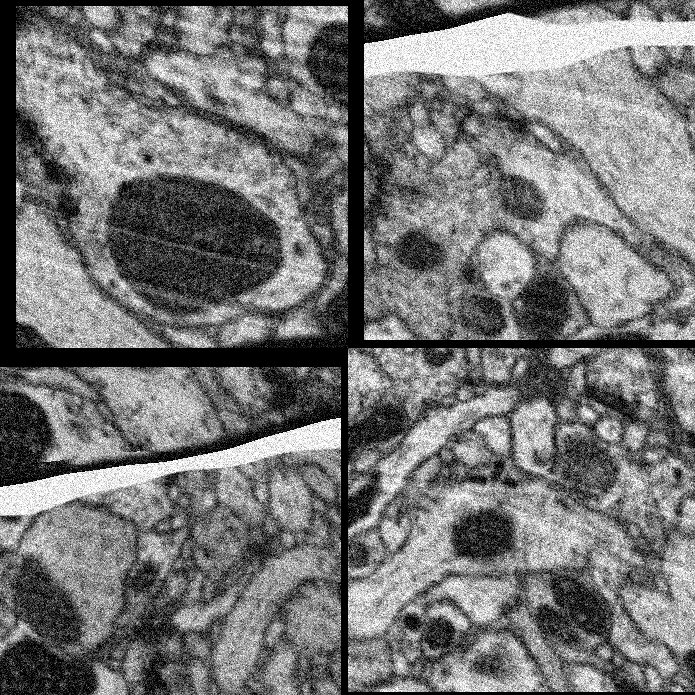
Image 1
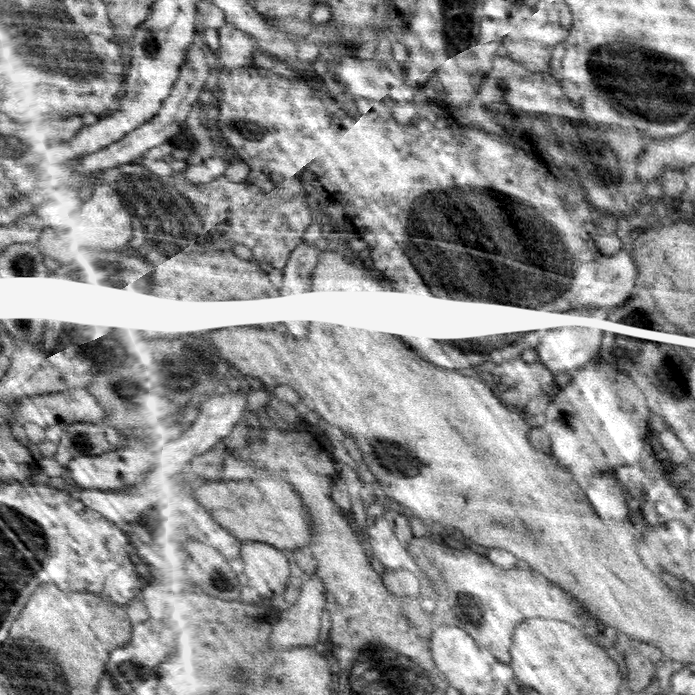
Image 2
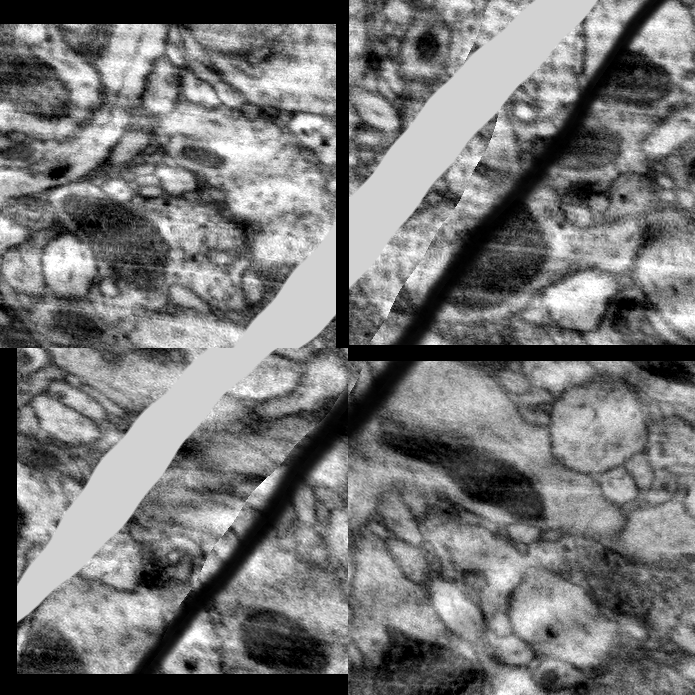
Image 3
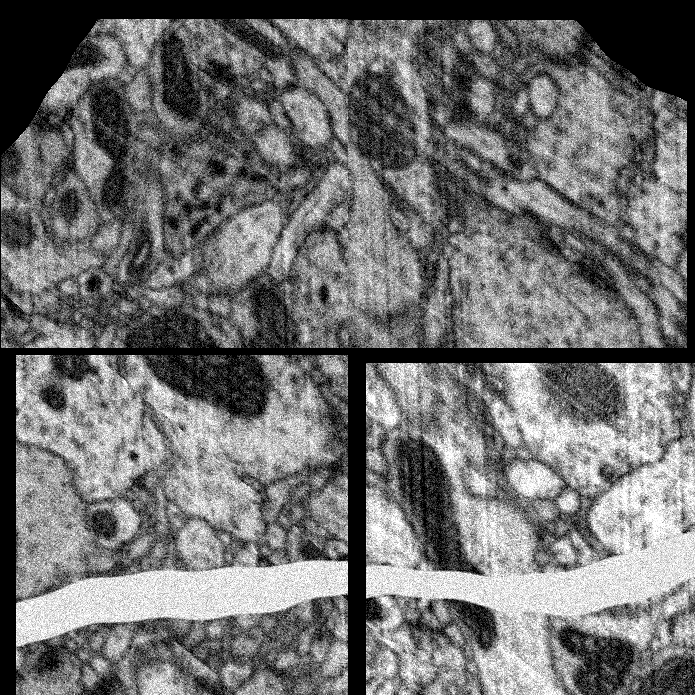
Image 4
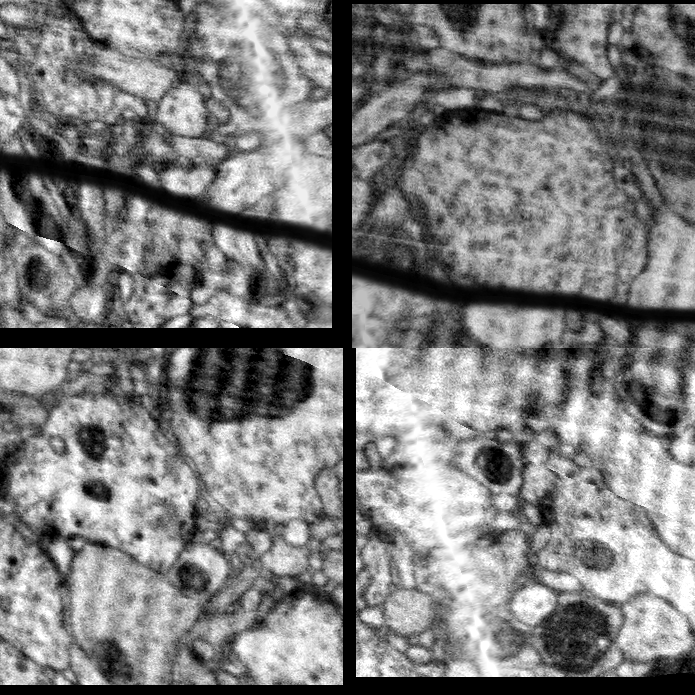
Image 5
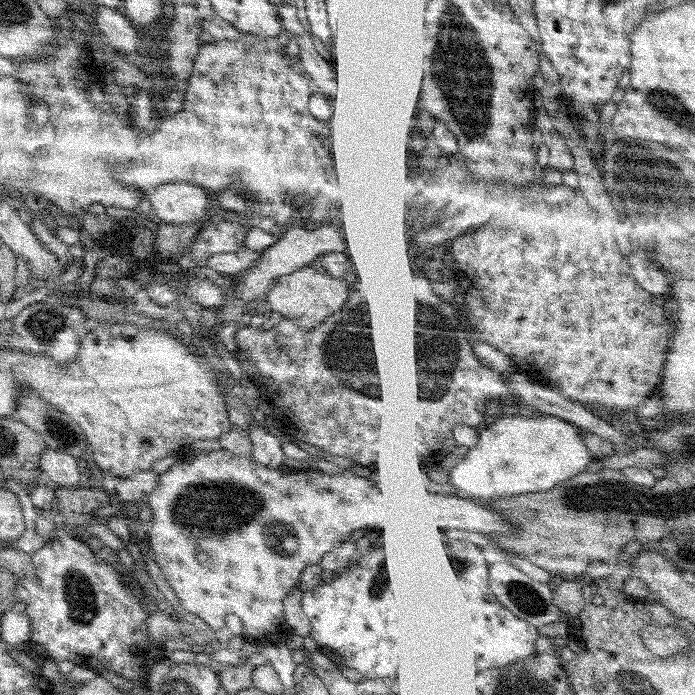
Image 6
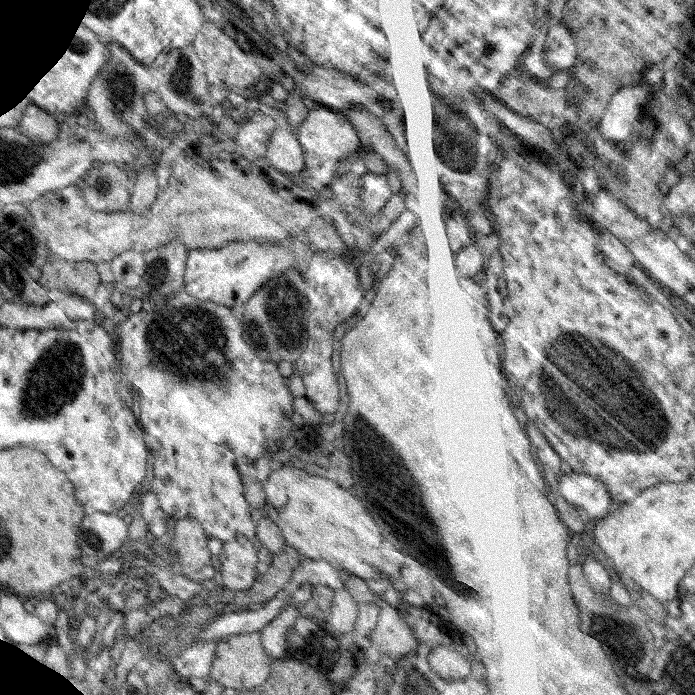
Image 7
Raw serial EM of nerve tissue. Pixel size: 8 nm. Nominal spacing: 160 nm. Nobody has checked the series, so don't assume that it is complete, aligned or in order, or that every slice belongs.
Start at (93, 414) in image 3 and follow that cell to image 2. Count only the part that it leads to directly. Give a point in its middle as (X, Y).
(80, 440)

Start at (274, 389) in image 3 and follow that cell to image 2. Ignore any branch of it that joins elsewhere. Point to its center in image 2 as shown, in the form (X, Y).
(442, 444)

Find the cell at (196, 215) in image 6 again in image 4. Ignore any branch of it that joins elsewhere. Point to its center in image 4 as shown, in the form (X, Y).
(309, 116)

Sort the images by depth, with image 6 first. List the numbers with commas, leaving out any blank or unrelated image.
6, 5, 4, 7, 1, 2, 3

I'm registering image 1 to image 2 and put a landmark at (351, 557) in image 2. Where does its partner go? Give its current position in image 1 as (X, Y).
(397, 127)

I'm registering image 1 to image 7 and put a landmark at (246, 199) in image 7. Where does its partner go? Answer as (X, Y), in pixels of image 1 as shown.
(493, 499)

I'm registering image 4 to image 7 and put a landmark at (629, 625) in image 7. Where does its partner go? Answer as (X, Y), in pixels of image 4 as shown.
(609, 655)

